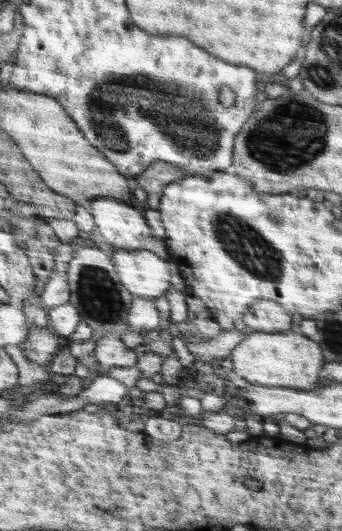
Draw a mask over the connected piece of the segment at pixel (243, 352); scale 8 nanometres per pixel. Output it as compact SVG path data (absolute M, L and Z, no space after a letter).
M286 331L276 334L252 332L231 352L233 372L245 381L263 387L282 387L287 389L314 390L324 369L324 348L310 338Z

